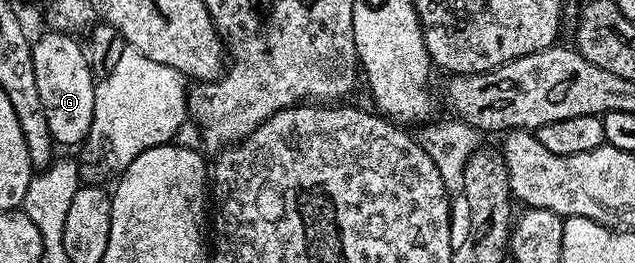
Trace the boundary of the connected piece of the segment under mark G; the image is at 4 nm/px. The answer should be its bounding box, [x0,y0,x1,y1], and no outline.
[32,30,96,145]

